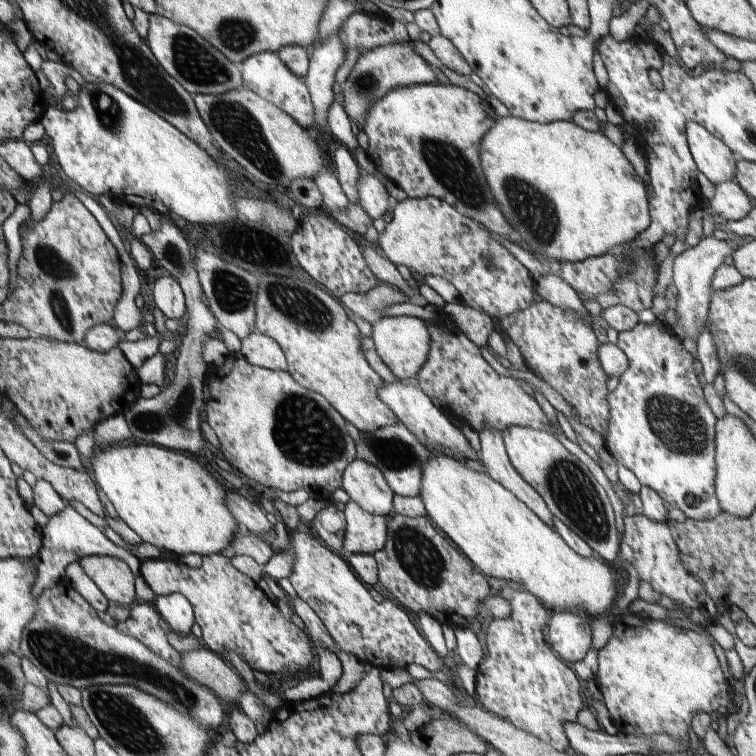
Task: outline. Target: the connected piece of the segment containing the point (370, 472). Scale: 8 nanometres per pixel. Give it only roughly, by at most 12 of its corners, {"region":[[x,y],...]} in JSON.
{"region":[[370,461],[345,468],[342,489],[370,514],[394,514],[385,473]]}

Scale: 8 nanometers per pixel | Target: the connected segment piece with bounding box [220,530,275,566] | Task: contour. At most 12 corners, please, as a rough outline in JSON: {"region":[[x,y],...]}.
{"region":[[238,530],[220,554],[250,556],[262,566],[275,555],[266,539]]}

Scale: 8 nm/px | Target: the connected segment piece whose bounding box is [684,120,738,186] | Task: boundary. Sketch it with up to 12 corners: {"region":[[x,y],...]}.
{"region":[[694,121],[684,125],[692,167],[712,184],[734,181],[730,147]]}

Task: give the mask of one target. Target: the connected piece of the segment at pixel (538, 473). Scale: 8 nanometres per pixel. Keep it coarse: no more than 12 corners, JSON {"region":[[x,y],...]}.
{"region":[[507,428],[513,467],[553,516],[611,563],[606,490],[552,433]]}

